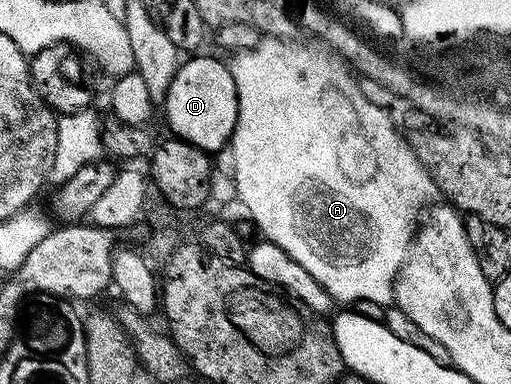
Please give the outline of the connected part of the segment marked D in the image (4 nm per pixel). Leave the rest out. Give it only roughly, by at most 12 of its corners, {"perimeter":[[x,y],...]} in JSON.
{"perimeter":[[183,60],[162,110],[179,139],[215,153],[237,125],[231,66]]}

